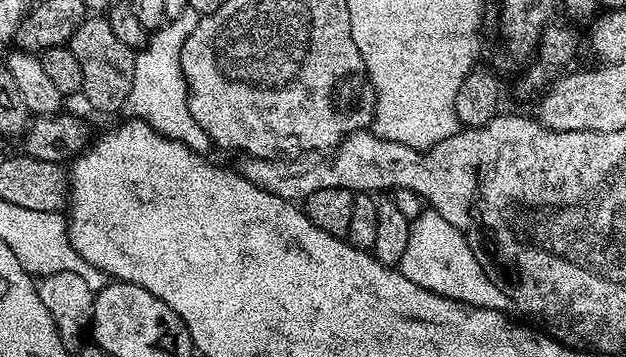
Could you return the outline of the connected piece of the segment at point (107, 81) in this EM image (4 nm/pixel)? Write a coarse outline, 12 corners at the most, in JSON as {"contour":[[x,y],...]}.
{"contour":[[105,16],[67,43],[80,93],[101,114],[129,101],[134,51]]}

